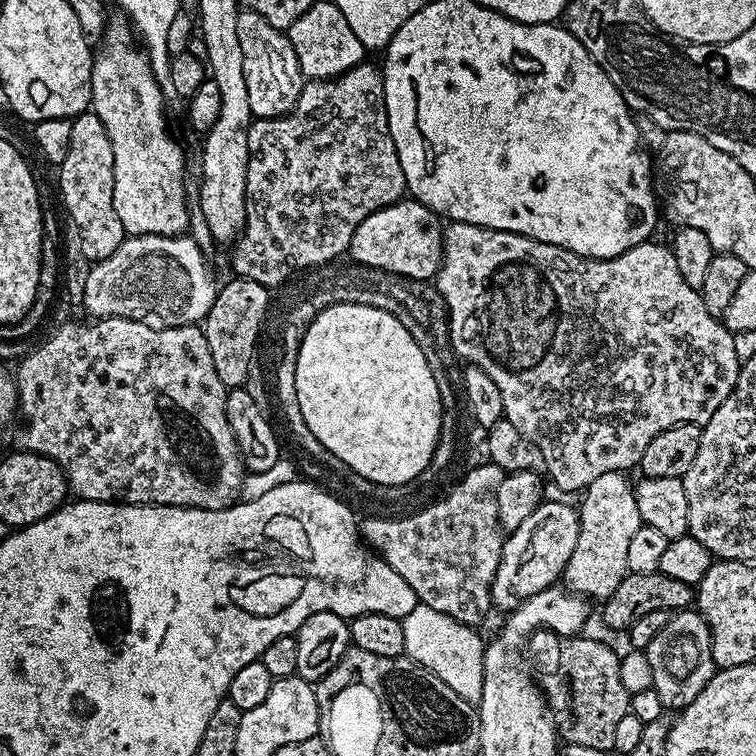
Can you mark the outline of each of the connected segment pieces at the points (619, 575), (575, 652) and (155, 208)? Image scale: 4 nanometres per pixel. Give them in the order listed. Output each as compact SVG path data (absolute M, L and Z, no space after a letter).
M611 472L602 474L602 478L594 478L590 486L584 489L582 499L578 504L580 513L580 533L578 542L574 545L574 554L570 554L570 562L566 562L562 577L563 587L568 591L576 593L577 596L594 599L603 602L618 590L618 582L622 582L629 570L626 566L626 553L630 546L630 538L634 538L634 533L642 526L640 515L638 514L638 502L636 501L636 490L633 481L622 472Z
M547 630L534 632L526 641L526 660L548 701L557 737L564 744L591 746L594 750L611 753L618 721L629 712L630 693L622 686L618 652L584 635L561 636Z
M119 18L107 25L104 35L99 37L100 52L95 53L92 61L92 103L91 111L102 118L102 126L106 126L106 134L110 134L110 146L114 150L114 214L118 214L118 222L122 222L128 236L178 236L189 231L188 229L188 200L184 197L184 152L180 144L168 133L168 120L164 117L164 100L166 94L158 86L148 61L148 54L138 43L138 37L129 21Z

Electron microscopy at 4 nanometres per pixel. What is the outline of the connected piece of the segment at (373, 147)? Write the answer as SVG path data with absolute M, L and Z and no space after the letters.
M371 62L354 66L349 72L337 76L335 80L313 80L307 85L306 94L300 95L298 102L287 116L279 118L253 119L248 131L248 181L246 182L246 222L244 230L231 245L232 268L237 277L253 280L265 288L275 289L275 284L291 278L303 268L316 268L319 264L328 264L335 256L345 255L352 241L354 230L370 214L382 210L391 204L397 204L406 196L406 174L402 174L402 162L398 162L398 150L390 134L390 122L386 114L386 94L384 93L384 73Z

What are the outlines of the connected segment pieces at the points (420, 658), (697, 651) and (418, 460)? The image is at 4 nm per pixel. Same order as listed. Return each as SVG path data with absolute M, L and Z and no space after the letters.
M417 603L416 608L404 616L403 622L402 635L406 638L404 656L437 675L466 702L479 705L484 677L485 637L480 637L473 625L458 622L438 610L430 610L430 606L422 603Z
M681 610L669 615L666 626L654 634L654 642L650 642L646 649L648 661L650 662L650 674L652 675L652 689L658 694L658 698L663 702L665 709L679 710L694 702L698 694L710 682L710 678L717 672L716 663L712 657L712 635L708 629L708 624L696 610Z
M347 303L321 307L317 311L314 322L310 322L310 326L302 338L302 346L298 350L296 359L294 386L298 394L298 410L302 410L302 418L310 430L310 434L314 434L314 438L319 444L326 446L331 459L346 462L346 466L350 466L350 470L362 474L362 478L370 478L370 482L384 484L386 487L409 483L412 480L421 479L425 475L436 444L439 442L440 425L445 406L440 400L438 382L434 382L430 362L426 362L426 354L422 354L418 342L414 342L410 330L406 330L406 326L402 326L402 322L398 322L398 318L394 318L386 310L375 309L374 306Z

